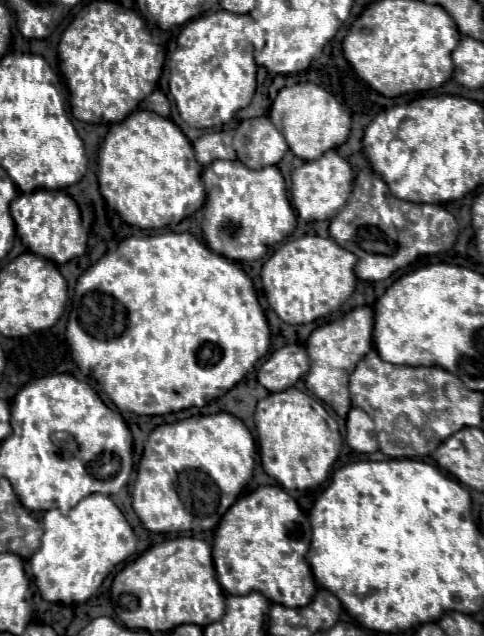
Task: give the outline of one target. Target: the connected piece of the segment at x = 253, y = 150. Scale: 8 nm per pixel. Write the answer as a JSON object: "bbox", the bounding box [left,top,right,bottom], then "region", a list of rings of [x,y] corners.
{"bbox":[234,117,288,169],"region":[[[256,117],[246,119],[236,127],[234,149],[240,163],[250,169],[262,169],[278,165],[288,151],[288,145],[268,117]]]}

